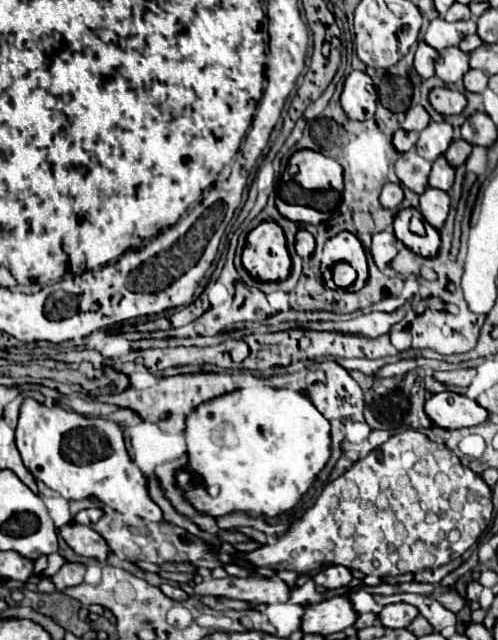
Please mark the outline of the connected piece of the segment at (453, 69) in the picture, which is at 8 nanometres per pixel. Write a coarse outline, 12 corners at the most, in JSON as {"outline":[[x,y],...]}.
{"outline":[[445,48],[435,72],[447,84],[459,82],[469,70],[469,56]]}

